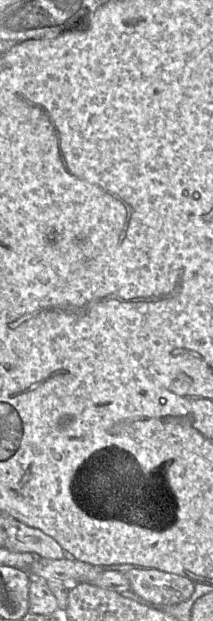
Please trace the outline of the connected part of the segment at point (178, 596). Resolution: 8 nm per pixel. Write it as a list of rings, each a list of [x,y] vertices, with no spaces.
[[[135,568],[122,572],[129,580],[130,590],[151,604],[173,605],[188,600],[194,582],[184,576],[158,569]]]

